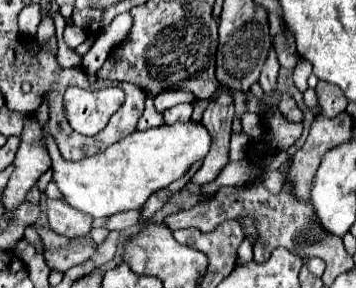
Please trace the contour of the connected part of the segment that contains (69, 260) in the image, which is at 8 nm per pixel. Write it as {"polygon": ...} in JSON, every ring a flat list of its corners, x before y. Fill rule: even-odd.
{"polygon":[[38,227,38,237,44,245,44,259,46,265,54,271,66,271,78,263,84,263,92,257,96,251,96,245,90,237,76,237,76,239,64,239,62,235,56,235,48,227]]}

